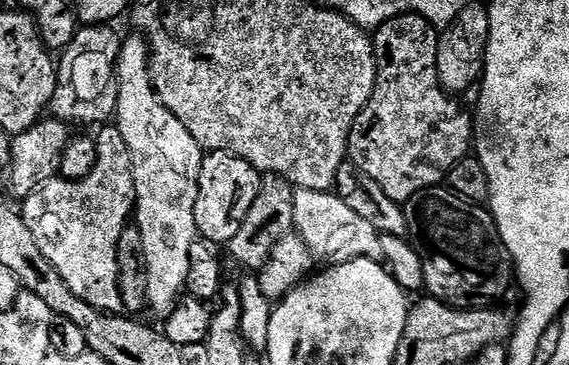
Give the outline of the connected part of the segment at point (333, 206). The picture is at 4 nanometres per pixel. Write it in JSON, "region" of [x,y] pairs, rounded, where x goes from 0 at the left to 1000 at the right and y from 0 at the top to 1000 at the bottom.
{"region":[[[525,521],[517,526],[517,630],[524,649],[541,668],[541,679],[552,696],[554,710],[573,715],[573,723],[592,723],[610,718],[620,707],[654,707],[659,712],[671,707],[671,641],[640,592],[631,592],[627,581],[619,581],[612,559],[605,559],[592,526],[576,521]]]}

